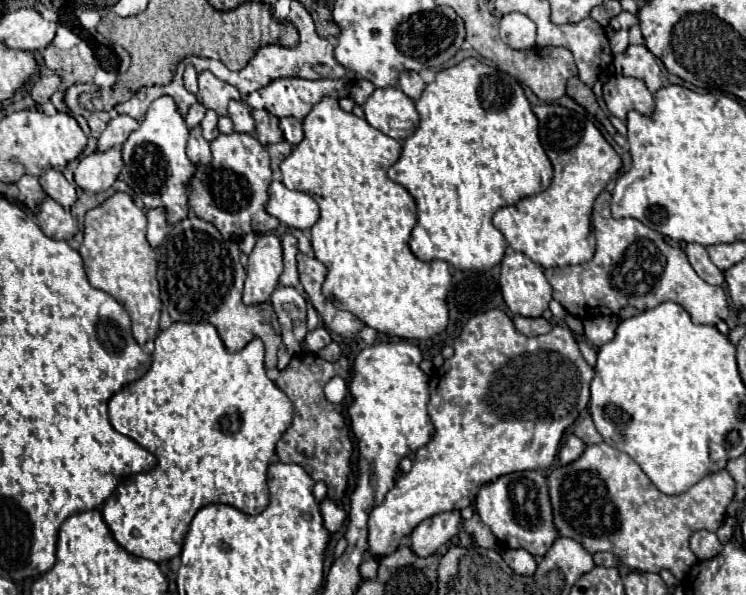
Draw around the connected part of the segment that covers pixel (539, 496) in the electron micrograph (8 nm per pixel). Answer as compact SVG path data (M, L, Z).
M540 471L508 473L482 485L476 497L476 511L482 523L490 527L502 545L510 549L524 549L534 557L544 557L544 553L560 535L554 525L548 481Z

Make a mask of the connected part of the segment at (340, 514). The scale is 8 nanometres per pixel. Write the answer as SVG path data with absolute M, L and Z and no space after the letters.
M326 497L324 501L320 501L320 509L322 509L322 517L324 517L324 525L330 533L338 531L346 519L346 511L342 511L330 497Z

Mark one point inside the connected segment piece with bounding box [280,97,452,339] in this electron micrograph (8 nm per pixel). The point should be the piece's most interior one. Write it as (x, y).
(362, 236)

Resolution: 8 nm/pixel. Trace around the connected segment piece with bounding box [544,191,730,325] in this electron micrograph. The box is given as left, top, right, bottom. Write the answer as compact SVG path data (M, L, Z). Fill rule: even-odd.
M602 191L598 199L594 201L594 211L592 211L592 227L594 227L594 237L596 237L594 257L582 265L544 269L544 275L554 289L554 299L568 313L580 319L590 319L590 311L598 315L616 315L624 305L632 305L638 311L646 311L646 309L654 309L656 305L664 301L674 301L690 313L694 323L716 325L718 321L724 321L728 317L730 309L728 309L724 289L708 285L704 279L700 279L696 271L692 269L692 265L688 263L686 253L680 247L670 245L664 237L660 237L660 233L648 229L636 219L614 219L608 215L610 215L610 193Z

